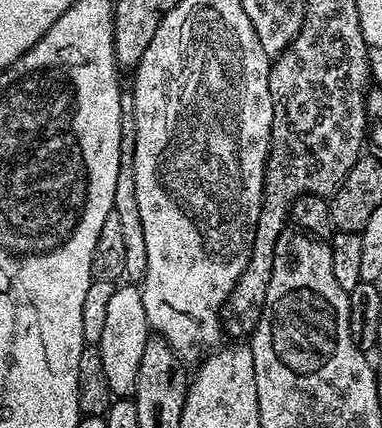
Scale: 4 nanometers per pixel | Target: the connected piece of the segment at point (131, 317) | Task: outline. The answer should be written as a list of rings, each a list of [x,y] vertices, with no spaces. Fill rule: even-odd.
[[[133,282],[122,283],[109,299],[107,319],[99,345],[103,371],[107,373],[107,386],[111,386],[114,397],[132,397],[135,382],[139,382],[139,362],[143,358],[143,346],[147,346],[150,338],[151,329],[147,322],[147,310],[143,310],[140,287]]]

